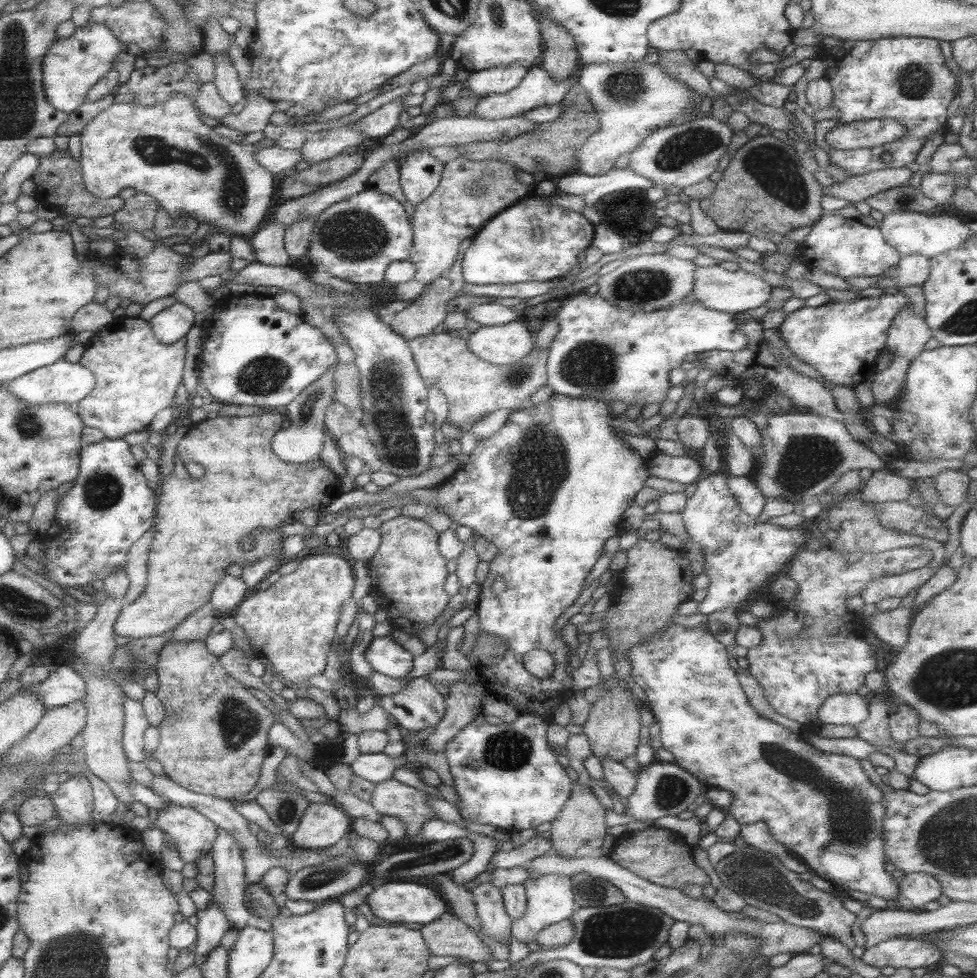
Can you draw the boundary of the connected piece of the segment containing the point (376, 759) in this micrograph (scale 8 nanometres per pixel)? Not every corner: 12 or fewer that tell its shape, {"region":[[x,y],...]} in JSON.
{"region":[[361,754],[349,764],[374,784],[409,766],[405,755]]}

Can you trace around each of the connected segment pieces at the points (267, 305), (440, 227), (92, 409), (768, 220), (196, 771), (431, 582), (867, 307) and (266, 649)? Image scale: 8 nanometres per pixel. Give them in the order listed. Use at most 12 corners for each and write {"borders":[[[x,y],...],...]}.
{"borders":[[[265,292],[217,300],[200,380],[281,409],[338,360]],[[458,158],[415,206],[409,261],[426,287],[462,241],[527,198],[514,165]],[[116,317],[78,363],[76,404],[106,439],[148,429],[182,383],[186,341]],[[788,142],[736,151],[700,206],[724,231],[786,235],[824,213]],[[204,641],[168,642],[153,757],[187,791],[258,784],[275,714]],[[382,523],[366,563],[391,626],[417,635],[450,602],[439,533]],[[902,291],[788,313],[776,329],[830,384],[876,373]],[[310,555],[232,614],[300,687],[323,674],[353,561]]]}

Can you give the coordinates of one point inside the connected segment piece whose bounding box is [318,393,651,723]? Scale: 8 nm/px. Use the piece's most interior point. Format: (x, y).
(548, 489)

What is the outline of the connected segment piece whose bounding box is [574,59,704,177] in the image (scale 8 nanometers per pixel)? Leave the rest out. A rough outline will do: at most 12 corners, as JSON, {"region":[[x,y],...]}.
{"region":[[644,59],[581,65],[600,130],[574,156],[614,169],[704,98]]}

